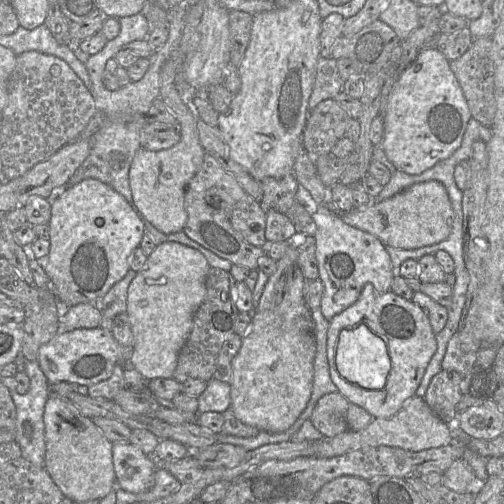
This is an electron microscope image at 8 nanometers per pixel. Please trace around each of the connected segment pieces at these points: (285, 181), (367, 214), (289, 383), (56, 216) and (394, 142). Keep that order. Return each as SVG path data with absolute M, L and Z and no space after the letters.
M294 173L283 177L265 177L261 183L263 196L260 204L266 212L274 210L285 214L296 202L299 183Z
M436 180L418 183L395 196L364 210L351 210L341 219L348 225L370 233L397 249L417 249L446 240L453 226L454 211L445 186Z
M289 246L284 256L277 261L275 273L269 276L263 294L260 298L259 305L255 310L255 315L250 323L250 330L246 337L243 337L242 345L239 352L232 361L232 381L231 381L231 407L235 417L247 424L257 428L259 431L267 431L272 433L280 433L287 431L299 418L302 412L307 407L311 398L313 379L314 379L314 357L316 353L316 342L314 337L314 322L311 316L311 311L304 301L305 278L301 272L298 261L297 248Z
M87 178L81 182L69 186L64 192L58 195L55 199L51 201L51 217L48 222L49 235L48 239L50 241L50 250L45 258L38 259L45 269L45 272L50 280L50 285L56 295L60 305L63 309L80 304L80 303L100 303L105 294L113 287L114 284L119 282L125 277L127 272L130 270L128 258L131 252L138 248L141 240L145 233L145 221L143 217L138 213L134 206L129 203L123 195L118 193L110 185L93 178Z
M437 48L423 49L395 83L384 117L382 148L396 167L410 175L419 175L450 157L460 146L472 118L463 90L450 68L450 61Z

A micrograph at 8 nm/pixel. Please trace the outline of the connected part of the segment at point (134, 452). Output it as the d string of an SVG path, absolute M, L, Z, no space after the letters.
M128 442L113 444L113 466L116 475L116 486L130 493L140 493L151 488L156 471L155 460L152 456L143 453L137 446Z

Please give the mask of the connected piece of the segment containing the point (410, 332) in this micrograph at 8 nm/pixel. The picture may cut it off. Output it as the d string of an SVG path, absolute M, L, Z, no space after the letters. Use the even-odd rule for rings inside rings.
M366 284L358 300L334 316L327 332L327 357L330 377L338 392L350 403L365 409L374 419L387 419L396 415L405 402L415 396L426 368L437 350L436 334L426 313L412 301L390 292L379 293L372 284ZM366 325L386 343L391 359L391 370L385 386L380 390L367 390L343 378L337 370L335 357L342 329Z

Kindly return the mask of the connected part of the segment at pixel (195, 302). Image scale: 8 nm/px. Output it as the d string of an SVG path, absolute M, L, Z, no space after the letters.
M164 242L158 245L156 249L148 256L144 267L142 268L142 270L137 272L136 277L132 280L131 284L129 285L126 314L128 315L131 330L133 333L133 347L127 367L131 367L137 370L147 382L155 378L173 378L179 353L191 333L194 315L205 299L206 278L210 268L211 267L207 259L198 250L177 242Z

